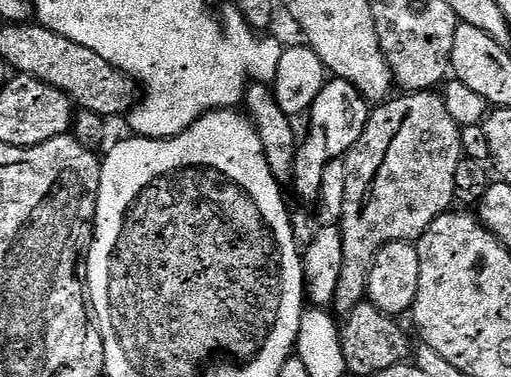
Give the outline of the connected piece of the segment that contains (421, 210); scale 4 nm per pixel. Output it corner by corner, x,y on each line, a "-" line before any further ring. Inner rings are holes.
416,90
404,93
376,105
368,113
365,132
361,140
345,155
347,171
343,174
343,222
338,223
341,232
342,263
341,280
337,284
334,309
347,315
358,302
367,297
369,268
373,256
390,242
415,242
441,215
452,209
456,201
454,180
457,166
465,157
461,144
461,127
449,116
442,93

